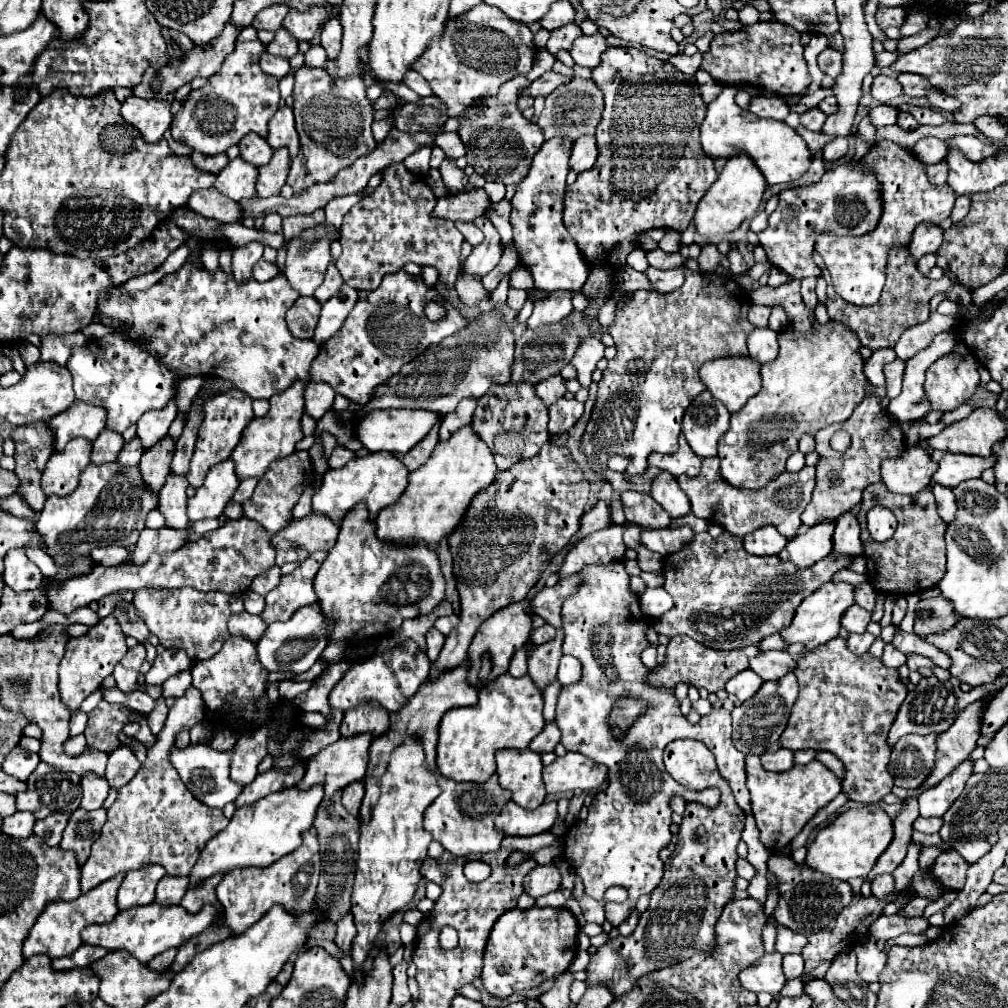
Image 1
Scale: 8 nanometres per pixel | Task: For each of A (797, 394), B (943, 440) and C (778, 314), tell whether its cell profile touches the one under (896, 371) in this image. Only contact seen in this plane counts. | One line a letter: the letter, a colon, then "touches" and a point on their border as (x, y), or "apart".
A: apart
B: apart
C: apart

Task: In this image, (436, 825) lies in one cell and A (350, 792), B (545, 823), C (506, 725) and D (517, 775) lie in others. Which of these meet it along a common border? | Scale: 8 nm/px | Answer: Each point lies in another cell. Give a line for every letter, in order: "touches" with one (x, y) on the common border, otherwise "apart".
A: apart
B: touches (499, 814)
C: touches (466, 781)
D: touches (502, 786)

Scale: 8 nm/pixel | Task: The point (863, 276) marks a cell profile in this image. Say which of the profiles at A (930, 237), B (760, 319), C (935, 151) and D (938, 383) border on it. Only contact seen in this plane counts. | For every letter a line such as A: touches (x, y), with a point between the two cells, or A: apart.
A: touches (918, 225)
B: apart
C: touches (918, 158)
D: apart

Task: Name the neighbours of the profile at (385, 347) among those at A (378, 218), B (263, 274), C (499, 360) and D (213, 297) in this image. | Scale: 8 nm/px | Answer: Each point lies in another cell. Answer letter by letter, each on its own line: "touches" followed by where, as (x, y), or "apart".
A: touches (381, 281)
B: apart
C: touches (411, 361)
D: touches (312, 362)

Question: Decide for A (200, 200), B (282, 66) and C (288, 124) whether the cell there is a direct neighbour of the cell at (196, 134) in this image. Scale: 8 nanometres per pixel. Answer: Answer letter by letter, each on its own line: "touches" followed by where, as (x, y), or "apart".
A: apart
B: touches (263, 69)
C: touches (268, 122)

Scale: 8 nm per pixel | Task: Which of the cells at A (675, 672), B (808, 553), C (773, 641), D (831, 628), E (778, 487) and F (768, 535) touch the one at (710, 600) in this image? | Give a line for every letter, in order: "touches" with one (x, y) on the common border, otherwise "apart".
A: touches (712, 647)
B: touches (802, 567)
C: touches (768, 635)
D: touches (800, 604)
E: touches (733, 534)
F: touches (753, 553)

